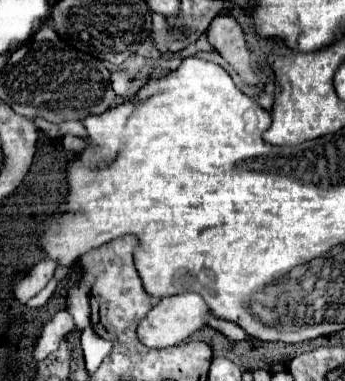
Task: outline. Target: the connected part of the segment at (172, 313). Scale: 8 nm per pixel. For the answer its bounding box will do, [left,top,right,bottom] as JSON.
[137,293,211,349]

